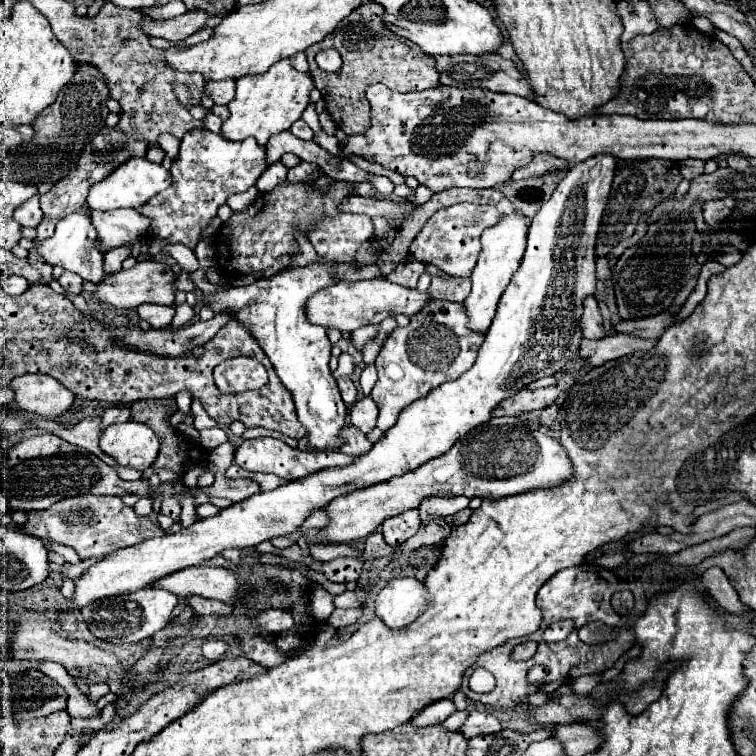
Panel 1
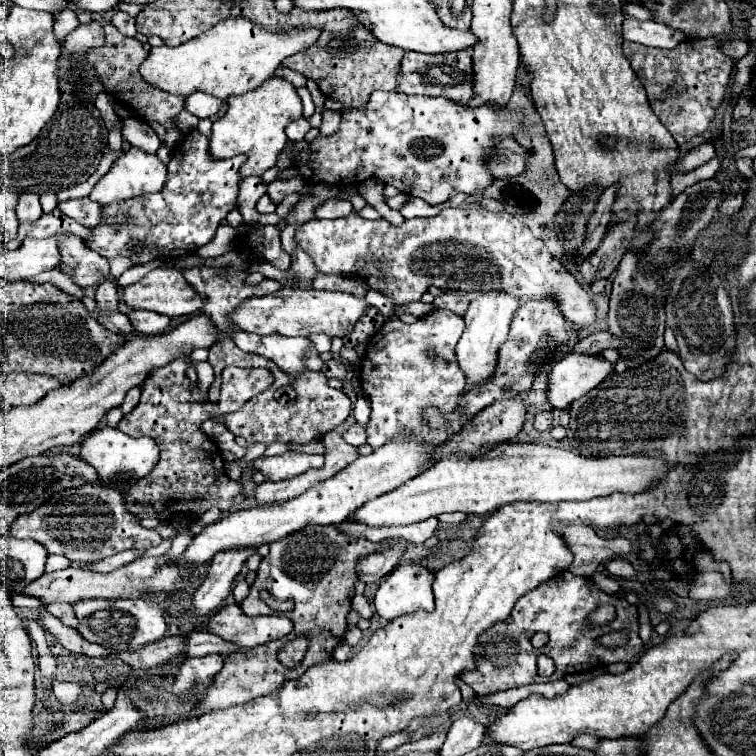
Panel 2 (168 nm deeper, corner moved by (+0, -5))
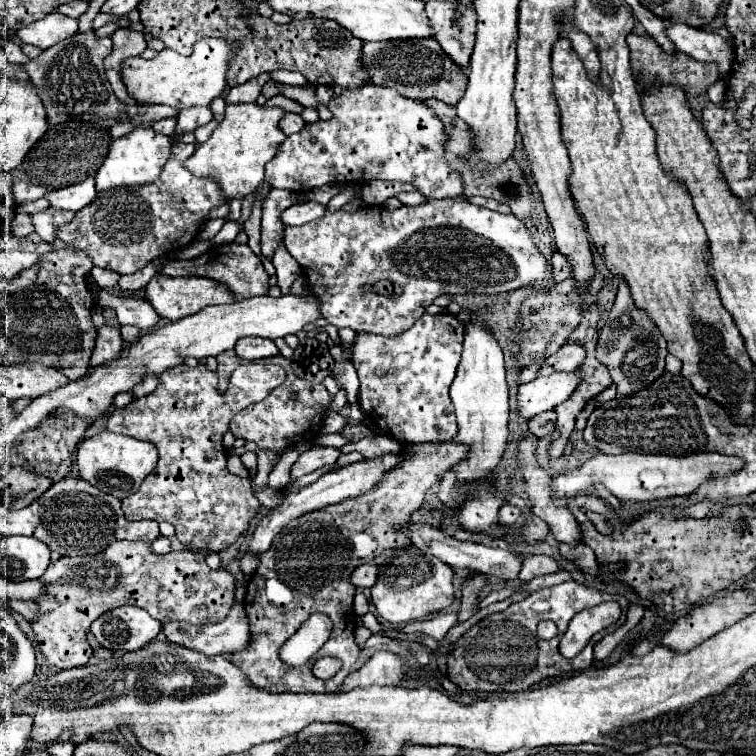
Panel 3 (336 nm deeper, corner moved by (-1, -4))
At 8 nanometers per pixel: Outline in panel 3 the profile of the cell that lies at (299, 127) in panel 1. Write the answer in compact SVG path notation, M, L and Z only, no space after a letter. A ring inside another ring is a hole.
M287 113L283 119L281 119L281 129L285 135L293 135L293 133L299 133L301 129L305 127L305 121L301 115L295 115L295 113Z

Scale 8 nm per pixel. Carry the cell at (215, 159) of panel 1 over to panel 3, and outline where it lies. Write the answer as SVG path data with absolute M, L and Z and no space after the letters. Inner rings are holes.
M175 141L165 171L153 185L97 193L93 205L75 213L69 225L59 227L59 239L85 251L93 265L121 275L135 273L151 259L189 245L209 221L209 211L227 203L213 177L195 177L189 169L185 169L183 163L193 155L195 147L197 143Z

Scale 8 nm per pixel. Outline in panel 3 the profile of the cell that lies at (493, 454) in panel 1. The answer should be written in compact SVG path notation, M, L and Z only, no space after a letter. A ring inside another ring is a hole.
M621 453L621 455L595 455L587 459L583 465L567 469L559 475L551 477L551 491L559 499L571 499L579 493L591 491L595 485L603 485L611 495L621 501L655 501L665 497L689 495L705 477L713 473L733 473L733 469L741 469L741 459L725 457L717 453L697 453L689 457L669 457L669 455L651 455L651 453Z

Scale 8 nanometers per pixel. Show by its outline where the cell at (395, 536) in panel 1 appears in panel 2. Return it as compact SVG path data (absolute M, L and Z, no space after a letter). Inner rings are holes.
M392 542L388 550L374 552L370 556L362 558L356 566L356 574L366 584L378 582L394 570L394 566L400 562L402 554L404 554L404 544L402 542Z

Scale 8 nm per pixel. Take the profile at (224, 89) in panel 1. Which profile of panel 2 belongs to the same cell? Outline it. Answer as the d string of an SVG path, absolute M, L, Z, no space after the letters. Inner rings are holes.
M202 92L188 96L186 102L184 102L184 110L188 110L190 114L194 114L198 118L214 116L220 110L220 106L222 106L222 100L212 98L210 94L202 94Z

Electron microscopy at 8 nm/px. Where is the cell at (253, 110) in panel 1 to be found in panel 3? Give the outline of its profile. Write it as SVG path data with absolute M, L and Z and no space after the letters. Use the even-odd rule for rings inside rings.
M237 103L227 105L225 119L217 125L213 135L197 147L193 157L185 161L187 169L193 169L197 177L217 177L225 197L245 197L253 193L263 183L265 163L277 155L277 149L285 141L285 133L279 127L279 121L285 117L283 107L267 107L259 103Z

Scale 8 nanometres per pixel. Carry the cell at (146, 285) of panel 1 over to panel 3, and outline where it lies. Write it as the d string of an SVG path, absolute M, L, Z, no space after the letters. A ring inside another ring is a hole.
M155 275L149 285L145 287L145 299L153 305L159 317L165 317L169 321L183 319L187 315L193 315L201 311L205 305L221 305L231 303L233 295L217 281L209 281L205 277L167 277L167 275Z

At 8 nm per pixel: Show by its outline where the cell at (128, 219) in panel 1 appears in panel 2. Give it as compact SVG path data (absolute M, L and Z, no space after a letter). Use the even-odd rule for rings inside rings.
M88 196L84 198L74 198L74 200L66 200L66 202L58 202L58 208L74 218L78 224L86 226L86 228L92 228L96 224L100 224L100 204L98 202L92 202Z

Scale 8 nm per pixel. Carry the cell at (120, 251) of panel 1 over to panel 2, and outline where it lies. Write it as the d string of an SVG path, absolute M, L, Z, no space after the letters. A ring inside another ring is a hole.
M106 278L106 282L98 284L96 302L98 302L100 312L118 312L118 304L120 304L118 284L112 278Z

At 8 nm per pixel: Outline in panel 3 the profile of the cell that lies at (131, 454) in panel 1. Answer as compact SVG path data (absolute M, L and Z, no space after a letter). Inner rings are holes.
M103 431L95 437L81 441L77 449L79 477L105 493L113 493L117 499L135 493L141 481L155 469L155 465L157 465L157 449L151 443L143 443L139 439L117 435L111 431Z

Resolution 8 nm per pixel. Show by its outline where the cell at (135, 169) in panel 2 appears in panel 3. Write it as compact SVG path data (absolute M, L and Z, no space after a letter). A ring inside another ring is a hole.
M135 129L129 135L115 139L111 143L111 149L109 149L105 163L97 171L97 177L95 177L97 191L107 191L113 187L133 187L133 185L153 183L161 175L161 171L169 159L169 149L171 149L169 137L155 133L153 129Z

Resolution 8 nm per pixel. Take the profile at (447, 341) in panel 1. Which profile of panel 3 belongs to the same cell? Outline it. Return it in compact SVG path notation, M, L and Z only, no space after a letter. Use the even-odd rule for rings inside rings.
M425 313L409 329L393 337L357 333L351 363L361 381L359 403L381 433L411 445L451 441L457 435L459 425L449 399L449 385L461 359L463 333L465 325L451 313Z

